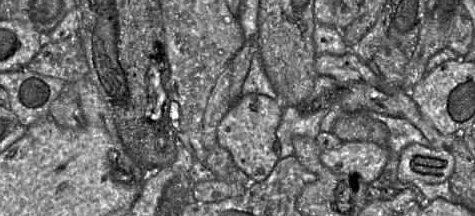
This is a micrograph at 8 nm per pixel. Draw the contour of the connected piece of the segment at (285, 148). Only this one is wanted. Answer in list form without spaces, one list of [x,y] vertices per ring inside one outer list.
[[[283,105],[282,120],[276,130],[280,143],[280,158],[294,155],[292,139],[294,136],[306,136],[315,139],[321,132],[320,123],[332,109],[302,111],[299,107]]]

